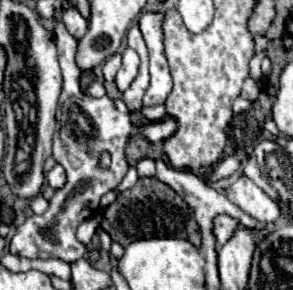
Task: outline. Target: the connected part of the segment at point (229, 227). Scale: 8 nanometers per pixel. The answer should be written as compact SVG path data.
M218 215L218 219L214 219L214 235L218 239L218 249L228 241L232 239L234 231L238 229L240 221L238 219L232 219L228 215Z

